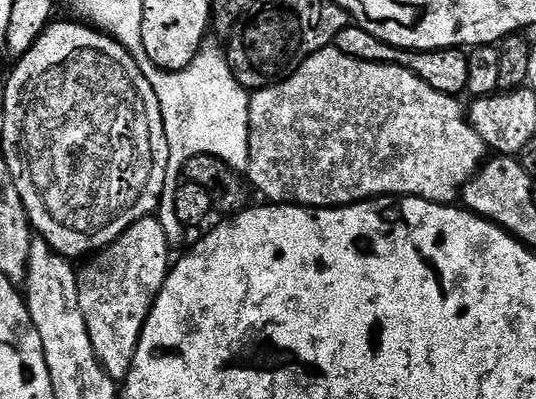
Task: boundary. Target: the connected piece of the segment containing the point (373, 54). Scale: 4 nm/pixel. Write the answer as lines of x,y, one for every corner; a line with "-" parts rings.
356,25
343,28
335,45
343,53
368,63
394,63
397,67
415,73
415,77
427,81
427,85
431,85
431,89
444,95
461,97
466,94
469,56
464,50
456,47
440,47
437,51
408,51
402,47
379,41
379,37
367,33

